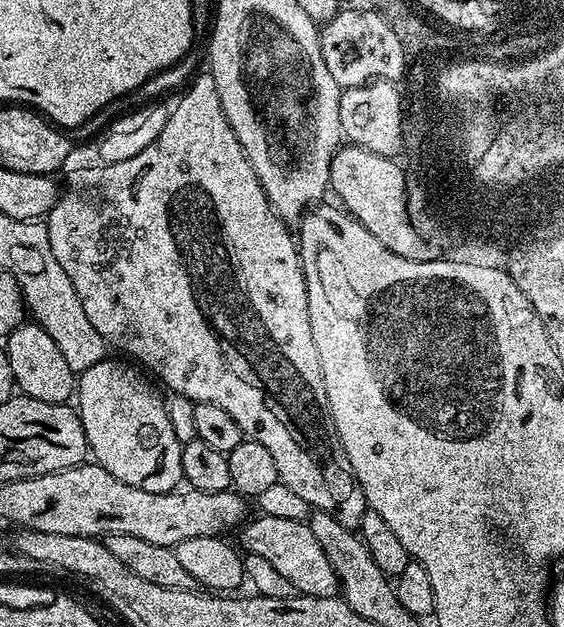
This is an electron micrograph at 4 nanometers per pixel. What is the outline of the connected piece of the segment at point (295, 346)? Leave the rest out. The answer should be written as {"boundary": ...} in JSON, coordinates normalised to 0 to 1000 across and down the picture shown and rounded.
{"boundary":[[[369,118],[348,121],[319,148],[321,161],[305,167],[294,199],[259,238],[246,241],[229,257],[135,273],[113,282],[112,305],[83,346],[90,400],[98,404],[105,424],[112,424],[119,443],[126,443],[126,456],[133,456],[133,469],[140,469],[140,482],[161,520],[176,526],[188,550],[200,553],[202,549],[211,560],[238,568],[245,576],[236,574],[252,589],[266,587],[294,612],[300,625],[316,625],[348,643],[379,644],[392,654],[402,654],[402,660],[410,660],[424,679],[429,697],[473,711],[480,730],[488,730],[488,750],[496,770],[523,781],[523,788],[530,788],[530,794],[537,794],[550,812],[585,817],[608,839],[638,844],[640,821],[651,815],[647,789],[622,750],[622,737],[601,705],[601,692],[587,667],[580,622],[573,616],[573,590],[566,584],[566,563],[559,558],[559,539],[551,539],[544,456],[541,434],[534,427],[530,391],[521,372],[505,365],[511,364],[507,352],[484,338],[459,284],[452,284],[452,271],[445,271],[445,258],[424,230],[417,207],[395,182],[388,144],[381,144],[381,124]]]}

